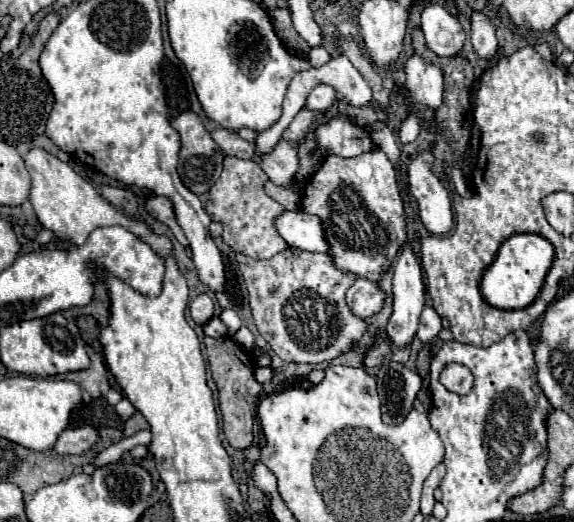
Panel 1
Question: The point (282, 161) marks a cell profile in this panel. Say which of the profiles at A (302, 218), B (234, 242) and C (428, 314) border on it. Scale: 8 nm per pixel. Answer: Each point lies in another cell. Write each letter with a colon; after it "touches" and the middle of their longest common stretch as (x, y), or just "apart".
A: apart
B: touches (261, 168)
C: apart

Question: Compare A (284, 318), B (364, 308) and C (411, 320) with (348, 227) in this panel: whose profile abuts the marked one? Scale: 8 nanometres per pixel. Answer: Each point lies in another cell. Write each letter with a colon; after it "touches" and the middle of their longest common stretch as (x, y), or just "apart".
A: touches (341, 269)
B: touches (368, 279)
C: touches (398, 251)

